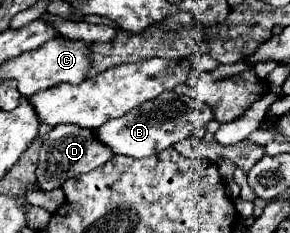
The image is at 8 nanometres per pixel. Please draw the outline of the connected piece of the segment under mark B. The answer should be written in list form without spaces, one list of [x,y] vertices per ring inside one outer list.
[[[163,92],[159,98],[141,104],[139,108],[127,112],[123,118],[115,118],[97,128],[97,138],[107,144],[115,154],[131,156],[131,158],[147,158],[157,154],[181,140],[185,140],[193,130],[207,128],[209,122],[215,120],[215,114],[209,106],[195,102],[189,96],[177,92]]]

